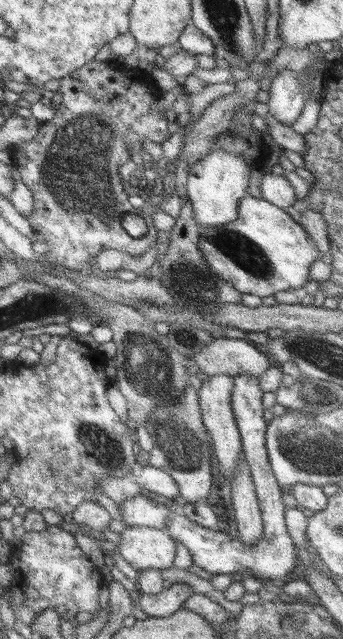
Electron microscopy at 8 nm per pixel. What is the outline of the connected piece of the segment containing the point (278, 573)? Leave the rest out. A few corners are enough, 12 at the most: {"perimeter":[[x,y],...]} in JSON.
{"perimeter":[[234,375],[230,405],[263,517],[248,547],[171,513],[164,528],[216,575],[284,581],[299,555],[265,446],[258,377]]}

